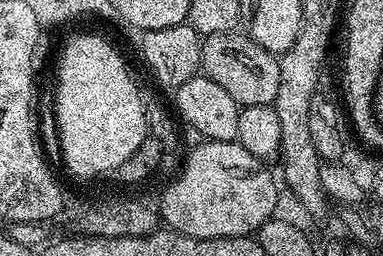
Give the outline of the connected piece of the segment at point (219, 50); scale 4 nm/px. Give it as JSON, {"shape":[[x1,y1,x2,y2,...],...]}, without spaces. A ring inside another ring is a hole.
{"shape":[[243,32,211,34,208,45,203,44,200,53,207,65,203,76,214,79,218,87,224,88,230,99,243,107,246,105,272,105,280,86,280,62,277,54,259,45]]}

